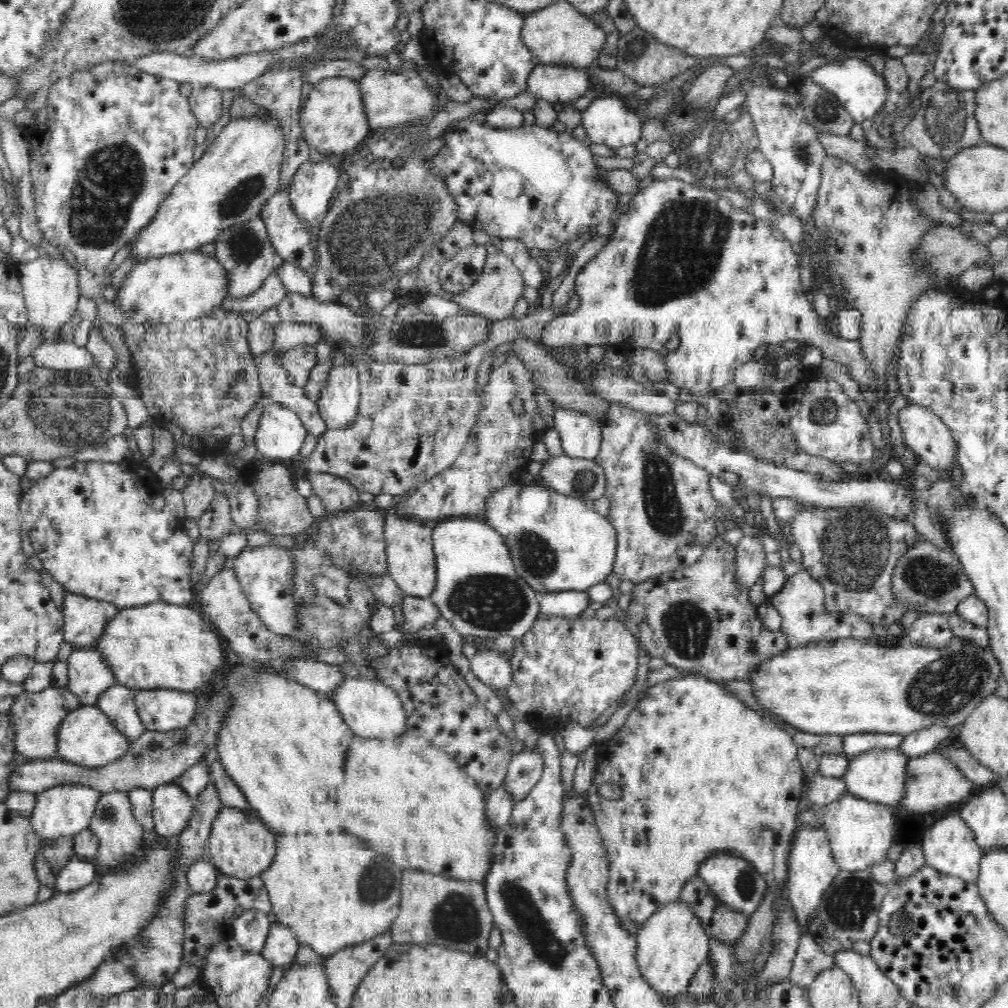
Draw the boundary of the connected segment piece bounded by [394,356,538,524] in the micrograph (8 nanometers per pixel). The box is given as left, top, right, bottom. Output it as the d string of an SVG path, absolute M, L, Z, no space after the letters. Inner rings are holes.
M508 356L508 362L502 368L491 370L489 381L483 388L479 420L476 421L474 429L468 434L467 444L463 446L458 459L450 468L418 486L414 494L403 497L397 503L394 512L404 513L410 516L411 520L430 524L445 520L446 516L458 516L458 514L460 516L470 514L470 516L481 517L484 510L486 510L486 506L488 506L488 503L486 503L488 498L494 492L498 492L502 488L517 482L517 477L528 470L528 464L532 461L530 454L538 433L532 430L532 418L536 416L532 379L530 378L530 370L516 356ZM515 398L519 398L524 402L524 414L520 417L517 417L510 409L510 402Z

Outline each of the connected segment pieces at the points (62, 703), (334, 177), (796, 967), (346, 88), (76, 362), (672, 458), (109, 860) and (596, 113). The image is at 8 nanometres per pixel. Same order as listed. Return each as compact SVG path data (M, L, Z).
M50 686L42 692L24 691L15 696L10 712L14 712L16 725L16 743L18 751L22 753L24 761L58 759L58 743L55 732L60 722L72 710L80 708L80 699L66 687Z
M310 157L298 170L288 188L291 207L301 220L317 220L326 212L338 184L338 171L327 159L312 163Z
M808 933L799 941L789 979L792 983L808 988L816 975L827 968L834 967L834 958L829 956L816 944Z
M330 77L317 82L299 112L298 124L307 146L313 146L326 156L342 154L346 149L354 148L354 144L358 144L370 128L357 81L348 77Z
M53 340L44 342L40 348L34 350L36 367L48 367L58 370L80 370L96 369L94 357L86 350L86 347L80 347L73 342L66 340Z
M613 404L603 419L602 442L595 462L605 471L607 479L604 498L610 501L607 519L617 533L618 547L613 572L622 580L630 580L636 585L660 574L682 569L694 564L715 539L719 537L716 524L719 517L716 500L708 488L711 475L689 458L673 452L653 430L655 414L634 410L630 406Z
M124 791L101 794L89 829L95 833L99 840L98 852L94 860L98 868L116 868L118 864L123 864L122 859L134 856L142 848L142 840L145 839L147 834L133 815L128 793Z
M600 96L581 113L581 125L594 144L606 144L608 148L617 149L635 144L641 138L643 121L640 113L628 108L616 96Z

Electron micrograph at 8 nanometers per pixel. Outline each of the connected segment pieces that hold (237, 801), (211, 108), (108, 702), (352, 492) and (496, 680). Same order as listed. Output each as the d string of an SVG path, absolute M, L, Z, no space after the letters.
M212 756L210 761L210 775L217 790L220 802L224 807L232 807L256 814L256 810L249 805L248 799L240 790L240 787L226 774L226 769L221 765L221 761Z
M211 86L194 88L188 102L197 122L206 130L216 125L222 116L222 91L217 88Z
M116 684L107 688L95 702L130 742L134 742L145 731L135 707L135 698L135 691L131 688Z
M315 473L307 479L312 486L312 495L320 498L327 512L348 512L361 505L359 490L341 477Z
M497 650L477 651L469 661L474 675L493 691L506 688L511 680L510 663Z

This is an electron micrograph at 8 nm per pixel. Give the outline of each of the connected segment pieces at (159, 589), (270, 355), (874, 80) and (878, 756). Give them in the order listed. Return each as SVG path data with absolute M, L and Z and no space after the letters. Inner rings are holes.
M131 460L121 462L76 462L69 468L55 468L48 476L32 482L30 488L24 491L19 504L22 515L23 533L32 541L36 556L40 558L44 570L48 571L66 591L77 595L84 595L91 599L98 599L117 605L120 609L142 607L148 603L168 603L187 605L192 600L193 586L190 580L192 574L194 542L182 530L182 521L169 511L164 503L162 489L140 466Z
M268 351L264 355L255 356L260 379L261 391L266 397L266 405L274 403L292 410L304 424L307 432L318 438L327 432L328 426L320 417L317 402L312 401L303 387L294 386L288 373L281 365L277 352Z
M847 58L846 60L822 64L820 68L810 72L807 77L824 90L834 93L840 104L844 105L844 108L857 123L874 116L882 108L882 104L886 102L888 85L884 84L884 78L880 78L866 61L858 60L858 58Z
M898 749L868 751L850 758L846 772L841 776L848 793L864 800L882 803L897 809L905 796L906 769L909 757Z

